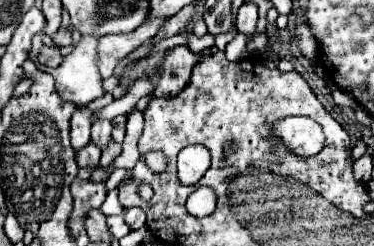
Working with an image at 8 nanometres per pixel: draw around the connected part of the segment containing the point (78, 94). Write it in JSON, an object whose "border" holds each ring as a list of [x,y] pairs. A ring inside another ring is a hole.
{"border":[[[37,33],[33,37],[33,49],[29,53],[29,59],[37,65],[39,71],[45,71],[45,73],[51,73],[53,79],[55,79],[55,87],[57,87],[57,93],[61,99],[65,101],[71,101],[75,105],[87,105],[91,103],[93,99],[97,97],[103,97],[103,87],[101,87],[101,75],[99,75],[99,57],[97,57],[97,39],[95,37],[83,37],[69,55],[65,55],[65,61],[57,67],[57,69],[51,69],[47,65],[41,65],[37,55],[39,55],[39,47],[43,45],[43,35]]]}

